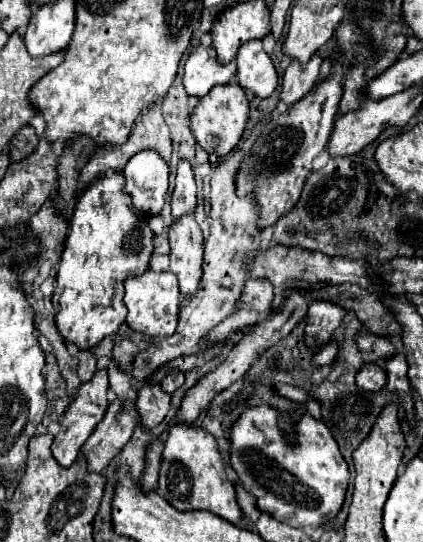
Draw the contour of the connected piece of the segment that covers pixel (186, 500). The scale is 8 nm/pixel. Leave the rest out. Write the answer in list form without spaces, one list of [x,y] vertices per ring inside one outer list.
[[[184,422],[170,424],[168,436],[164,440],[162,464],[158,474],[160,474],[158,492],[162,492],[162,496],[166,496],[166,500],[170,500],[170,504],[176,510],[186,512],[186,510],[204,508],[228,522],[234,524],[242,522],[242,510],[236,502],[234,486],[228,482],[216,438],[206,430]]]

